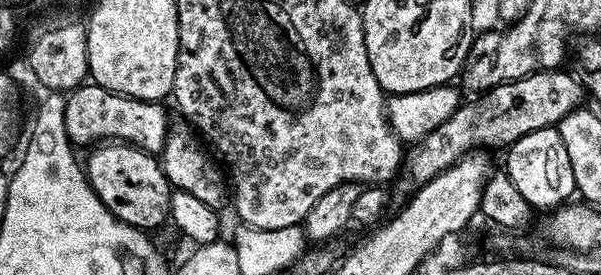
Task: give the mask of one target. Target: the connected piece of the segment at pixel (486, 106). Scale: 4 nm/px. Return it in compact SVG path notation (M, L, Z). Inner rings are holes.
M566 69L542 70L500 86L492 90L484 90L472 102L464 101L441 124L441 128L433 128L429 136L414 143L406 151L405 165L394 183L395 190L402 196L410 196L433 180L441 172L445 172L453 164L457 164L466 154L482 151L483 146L503 146L509 148L521 136L529 136L529 132L537 132L541 128L558 127L570 110L580 109L585 91L576 75Z

